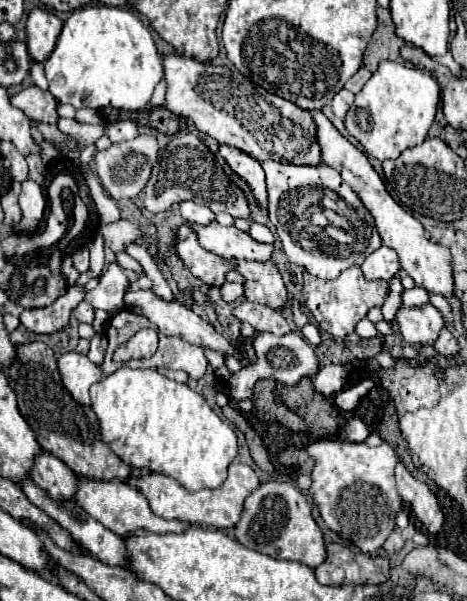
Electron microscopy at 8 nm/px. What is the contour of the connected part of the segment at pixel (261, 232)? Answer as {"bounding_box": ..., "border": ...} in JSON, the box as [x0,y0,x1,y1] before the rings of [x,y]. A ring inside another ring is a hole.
{"bounding_box":[249,223,273,243],"border":[[[251,223],[249,227],[249,235],[255,239],[255,241],[261,241],[261,243],[273,243],[273,233],[265,227],[265,225],[259,225],[259,223]]]}

